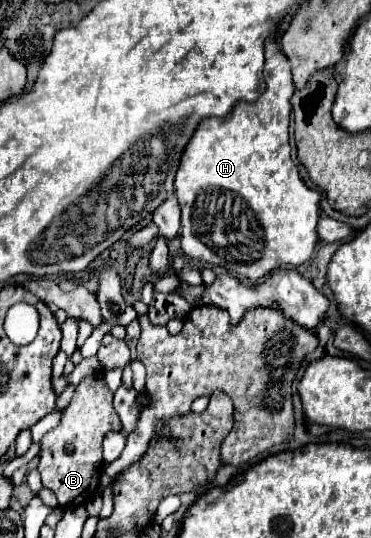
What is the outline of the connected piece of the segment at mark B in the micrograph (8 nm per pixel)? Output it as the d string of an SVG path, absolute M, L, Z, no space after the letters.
M94 375L84 379L64 409L62 421L56 429L48 431L42 437L40 465L38 471L42 475L42 485L52 489L58 497L58 505L80 507L88 503L98 493L98 477L102 465L102 439L108 431L120 431L118 415L112 409L112 391L106 387L102 375Z

